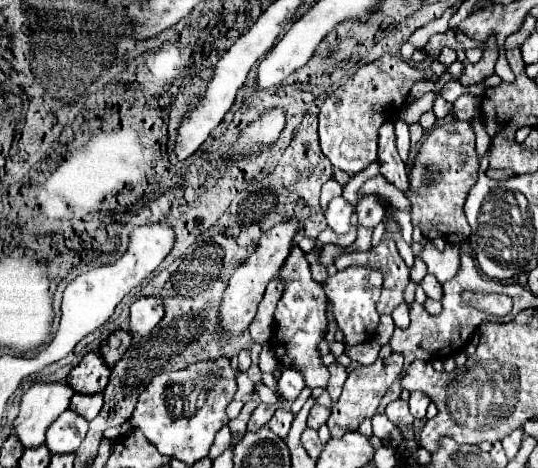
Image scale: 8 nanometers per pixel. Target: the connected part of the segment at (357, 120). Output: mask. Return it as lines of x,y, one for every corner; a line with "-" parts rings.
382,55
380,59
360,67
352,79
348,79
342,87
338,87
320,109
320,147
324,155
336,169
346,171
348,175
356,175
364,171
370,163
378,161
378,129
388,117
400,113
404,101
418,81
436,83
436,75
426,75
418,67
406,63
398,55

